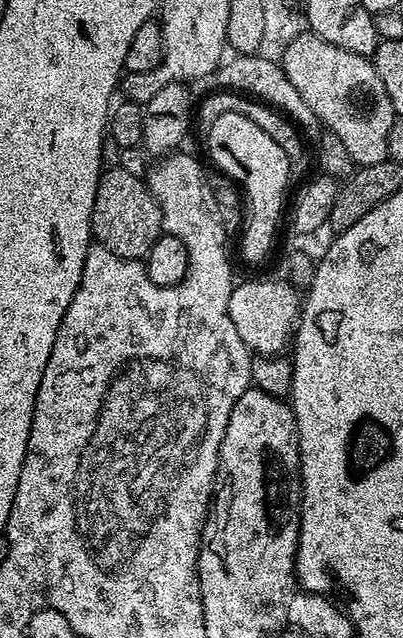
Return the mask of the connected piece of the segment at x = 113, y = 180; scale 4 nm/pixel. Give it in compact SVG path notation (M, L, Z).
M119 167L102 171L91 222L92 239L124 260L144 261L151 246L163 235L161 207L150 194L148 183Z

